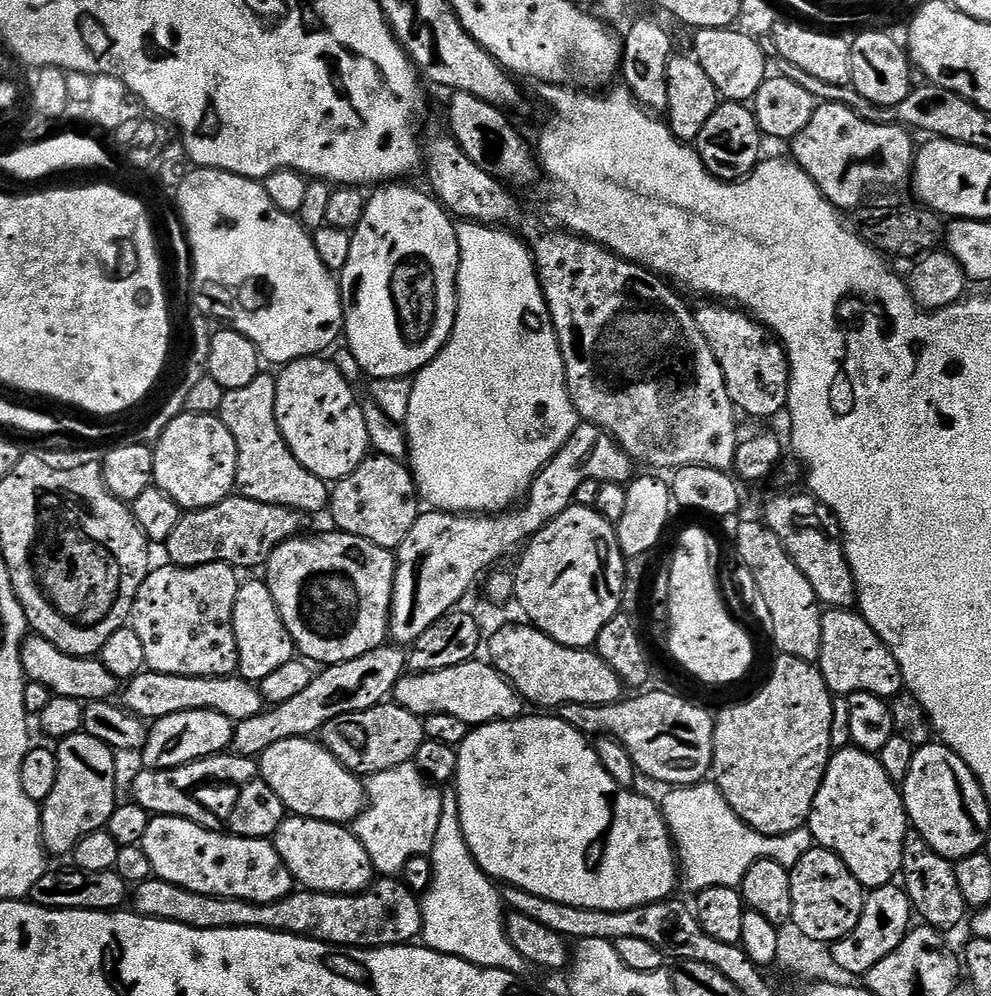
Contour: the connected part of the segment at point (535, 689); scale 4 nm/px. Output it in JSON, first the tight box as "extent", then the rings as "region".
{"extent":[486,626,626,710],"region":[[[531,626],[502,627],[487,641],[486,652],[487,648],[489,654],[492,655],[490,657],[492,667],[497,668],[516,687],[516,692],[520,695],[521,700],[529,705],[537,704],[540,707],[537,709],[540,710],[557,710],[564,704],[570,703],[616,704],[621,701],[626,692],[626,686],[618,678],[618,674],[614,674],[614,670],[610,670],[610,666],[606,666],[606,662],[602,662],[602,658],[596,651],[562,646],[558,642],[554,642],[554,638],[550,638],[539,628]]]}

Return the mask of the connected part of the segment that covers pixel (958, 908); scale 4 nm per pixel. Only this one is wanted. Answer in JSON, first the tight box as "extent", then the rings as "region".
{"extent":[902,831,970,934],"region":[[[909,831],[906,842],[904,843],[904,866],[902,869],[902,887],[907,892],[915,915],[920,916],[925,925],[936,929],[941,934],[948,934],[951,928],[956,928],[964,920],[964,915],[970,912],[968,903],[962,898],[962,886],[958,886],[958,878],[956,877],[956,864],[951,860],[942,858],[942,854],[938,854],[938,850],[934,850],[934,846],[930,846],[930,842],[926,842],[926,838],[922,838],[922,834],[916,831]]]}

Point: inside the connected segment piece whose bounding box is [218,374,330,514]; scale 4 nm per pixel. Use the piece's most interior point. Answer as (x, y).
(267, 471)

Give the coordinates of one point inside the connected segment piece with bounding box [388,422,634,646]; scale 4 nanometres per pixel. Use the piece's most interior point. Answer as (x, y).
(442, 557)

